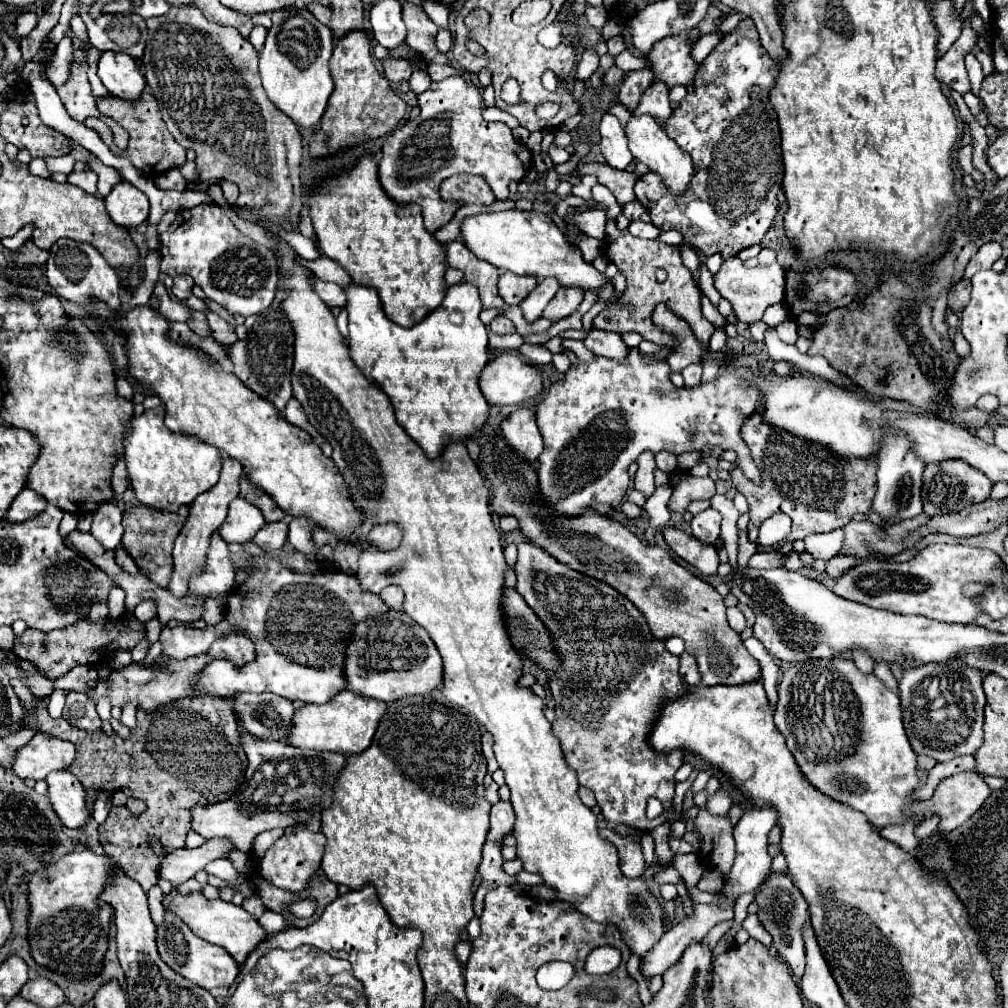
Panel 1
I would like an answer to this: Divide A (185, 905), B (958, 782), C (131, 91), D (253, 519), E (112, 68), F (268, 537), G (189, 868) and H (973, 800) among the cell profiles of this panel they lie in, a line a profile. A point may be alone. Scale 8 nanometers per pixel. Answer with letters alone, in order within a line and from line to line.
A
B H
C E
D
F
G

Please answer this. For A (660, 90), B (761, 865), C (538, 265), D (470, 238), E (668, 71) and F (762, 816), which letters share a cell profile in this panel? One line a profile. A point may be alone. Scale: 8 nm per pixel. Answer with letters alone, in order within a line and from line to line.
A
B F
C D
E

